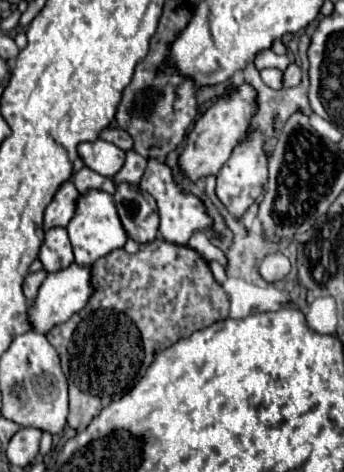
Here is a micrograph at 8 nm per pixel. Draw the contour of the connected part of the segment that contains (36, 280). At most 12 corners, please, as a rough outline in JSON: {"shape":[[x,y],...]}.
{"shape":[[42,269],[24,279],[28,301],[36,297],[38,287],[48,273]]}

